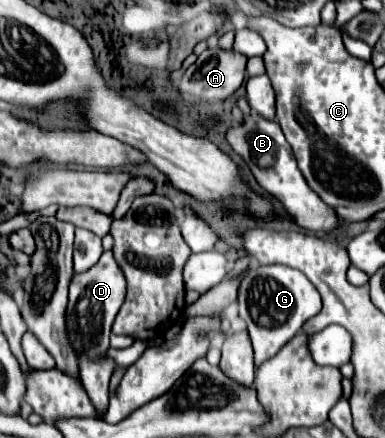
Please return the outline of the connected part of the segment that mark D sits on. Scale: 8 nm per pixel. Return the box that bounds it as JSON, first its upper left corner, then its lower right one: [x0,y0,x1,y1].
[66,251,126,411]

